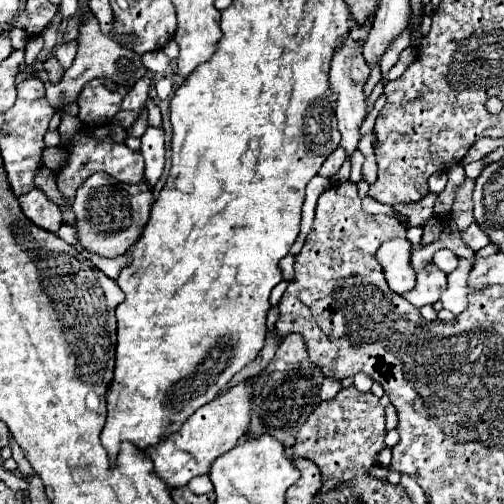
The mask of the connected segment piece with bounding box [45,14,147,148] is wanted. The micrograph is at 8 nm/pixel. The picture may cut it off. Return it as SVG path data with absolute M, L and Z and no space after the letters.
M87 14L85 20L83 20L83 26L81 26L81 32L77 36L77 42L79 42L79 50L77 50L77 56L71 64L71 68L65 70L65 76L61 82L57 84L51 84L47 82L45 84L45 98L47 102L55 108L55 112L61 116L61 124L59 124L59 136L61 136L61 148L69 146L69 142L73 142L75 134L81 130L81 120L77 116L71 116L65 112L63 104L69 102L69 100L75 100L83 88L83 84L89 80L89 78L97 78L97 76L105 76L105 78L111 78L115 84L129 84L133 86L139 78L143 78L145 74L145 66L141 64L141 56L135 54L131 48L121 48L121 44L117 44L115 40L107 38L105 34L101 34L99 30L99 22L93 14Z

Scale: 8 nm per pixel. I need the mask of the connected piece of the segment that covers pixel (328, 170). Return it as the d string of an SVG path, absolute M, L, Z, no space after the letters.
M339 146L339 148L337 148L337 150L327 158L327 162L321 166L319 174L321 174L321 176L327 176L327 178L335 176L335 172L337 172L339 166L343 164L343 160L345 160L345 150Z

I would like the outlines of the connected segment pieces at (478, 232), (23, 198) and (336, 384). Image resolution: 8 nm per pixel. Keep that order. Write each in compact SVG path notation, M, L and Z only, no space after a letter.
M473 222L473 224L463 232L463 242L477 252L477 250L481 250L483 246L487 246L491 240L489 240L489 236Z
M33 188L29 190L27 194L21 194L19 196L19 204L21 204L21 210L25 212L25 216L39 228L45 228L45 230L51 230L51 232L57 232L63 218L61 218L61 210L59 206L49 200L45 196L43 190L39 188Z
M325 378L323 384L321 384L321 392L319 392L319 398L321 400L329 400L329 398L335 398L335 394L341 390L341 380L337 378Z

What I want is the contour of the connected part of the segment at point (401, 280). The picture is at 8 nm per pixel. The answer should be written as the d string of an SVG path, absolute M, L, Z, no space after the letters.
M389 240L377 252L377 260L385 270L387 284L397 294L405 294L415 288L415 272L409 266L411 248L413 246L409 240Z

